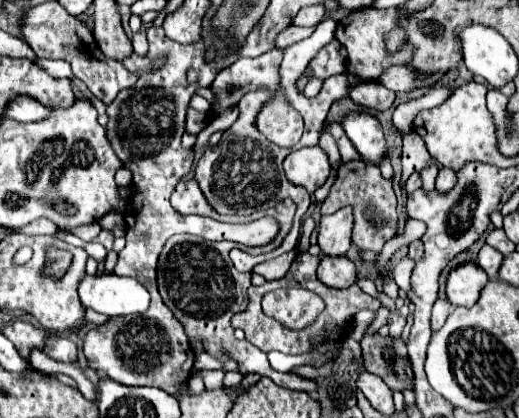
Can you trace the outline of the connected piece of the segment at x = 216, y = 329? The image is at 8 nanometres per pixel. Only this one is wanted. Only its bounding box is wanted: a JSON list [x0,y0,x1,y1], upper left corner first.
[158,235,318,393]

